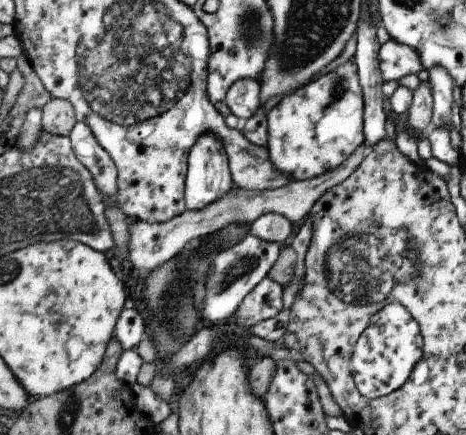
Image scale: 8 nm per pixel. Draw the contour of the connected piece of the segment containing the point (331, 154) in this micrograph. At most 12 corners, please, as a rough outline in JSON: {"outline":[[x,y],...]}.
{"outline":[[349,59],[267,111],[266,149],[292,181],[364,143]]}

